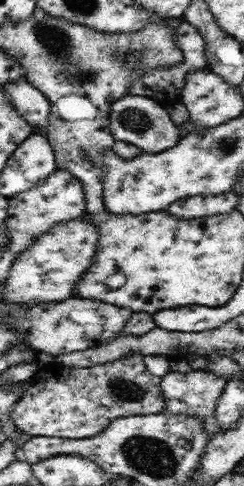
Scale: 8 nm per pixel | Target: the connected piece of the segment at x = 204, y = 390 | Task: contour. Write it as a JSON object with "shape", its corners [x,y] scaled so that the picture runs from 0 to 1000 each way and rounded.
{"shape":[[[791,761],[775,767],[717,763],[672,772],[652,786],[668,823],[680,825],[680,842],[668,848],[689,852],[791,852],[791,856],[816,858],[816,864],[832,864],[857,899],[898,891],[893,874],[877,870],[877,842],[930,786],[914,774],[848,761]]]}

